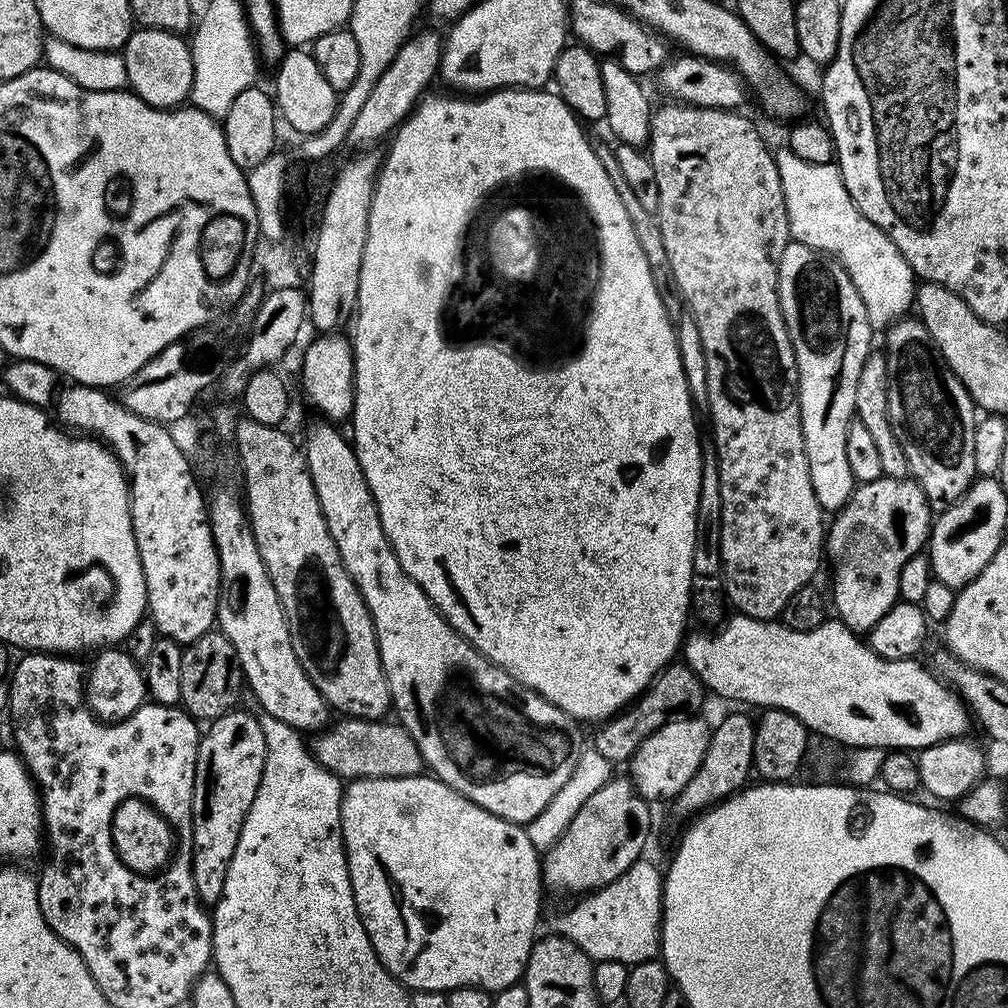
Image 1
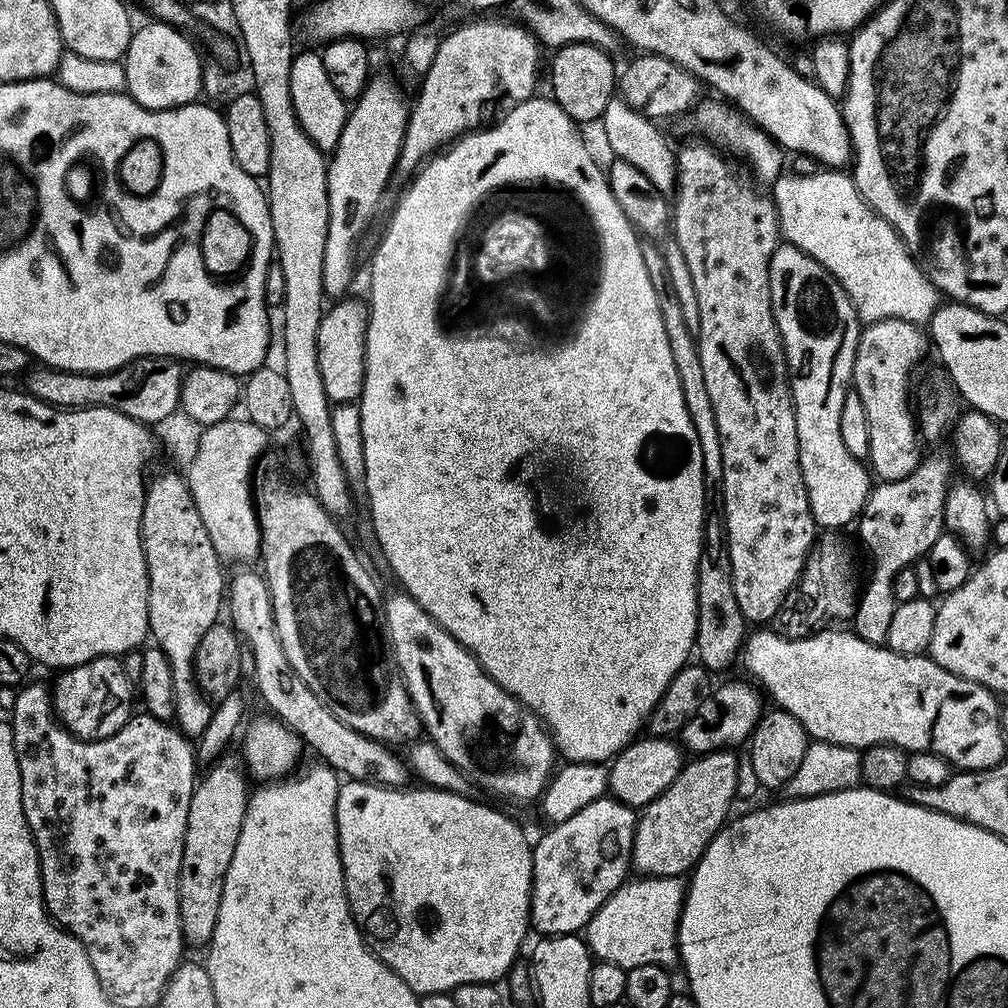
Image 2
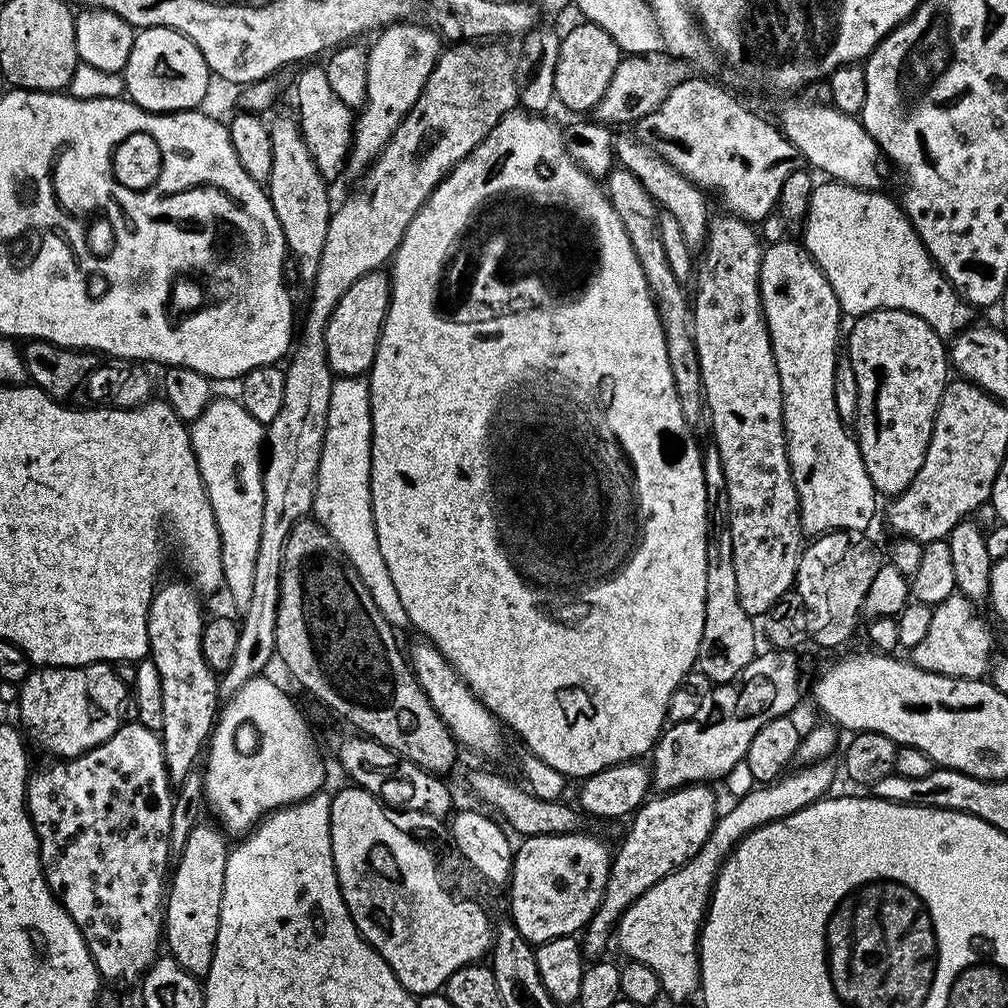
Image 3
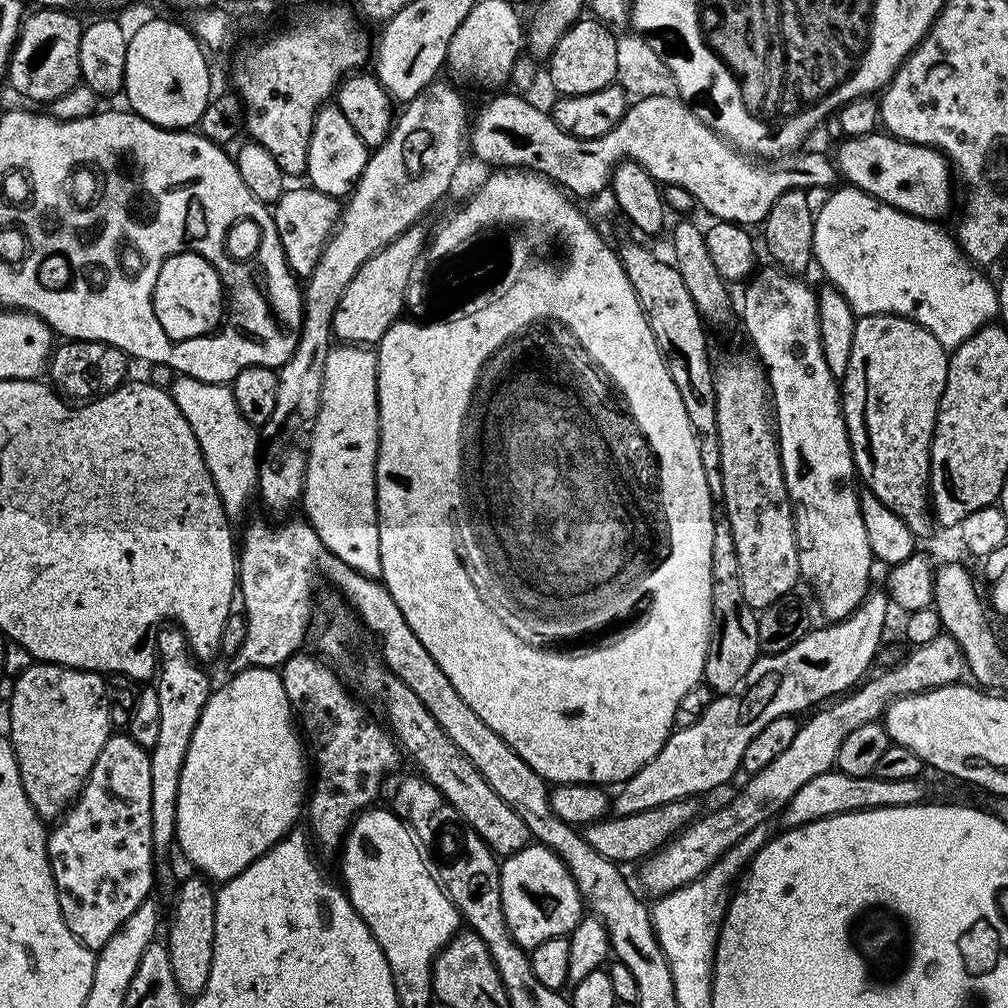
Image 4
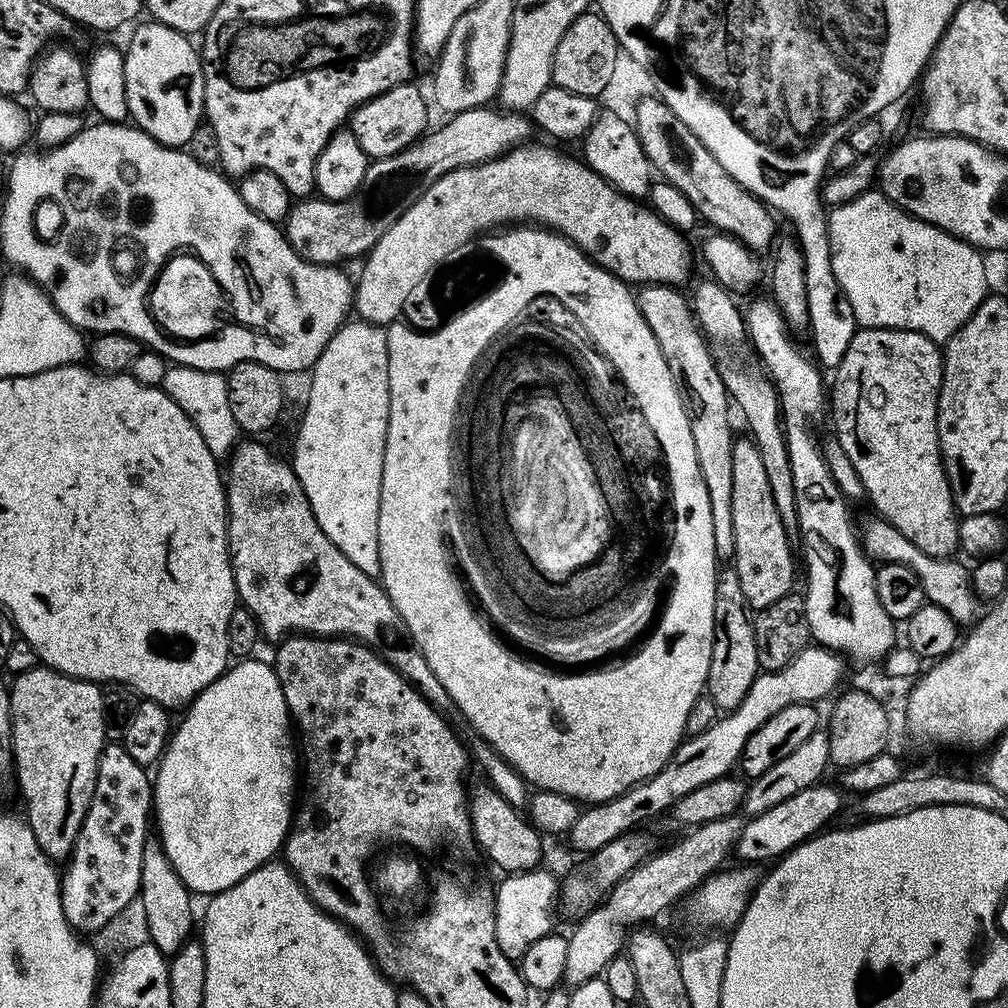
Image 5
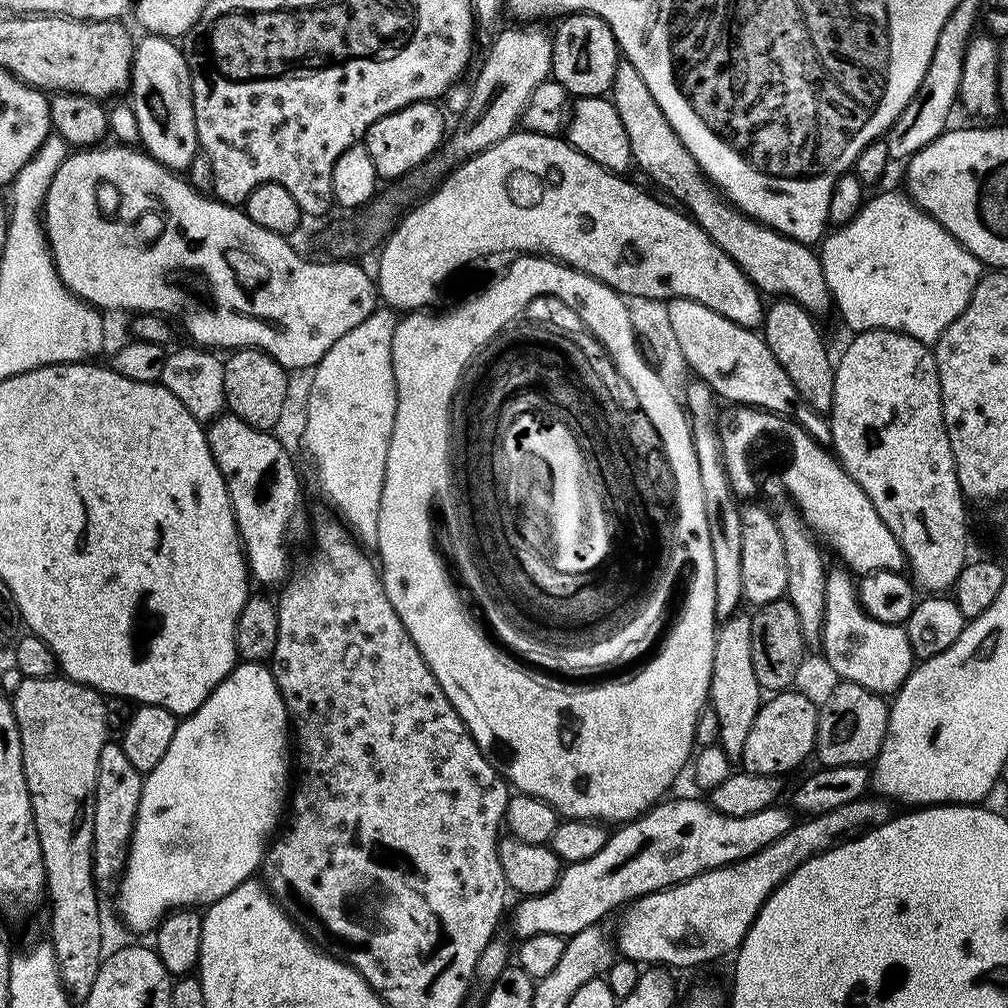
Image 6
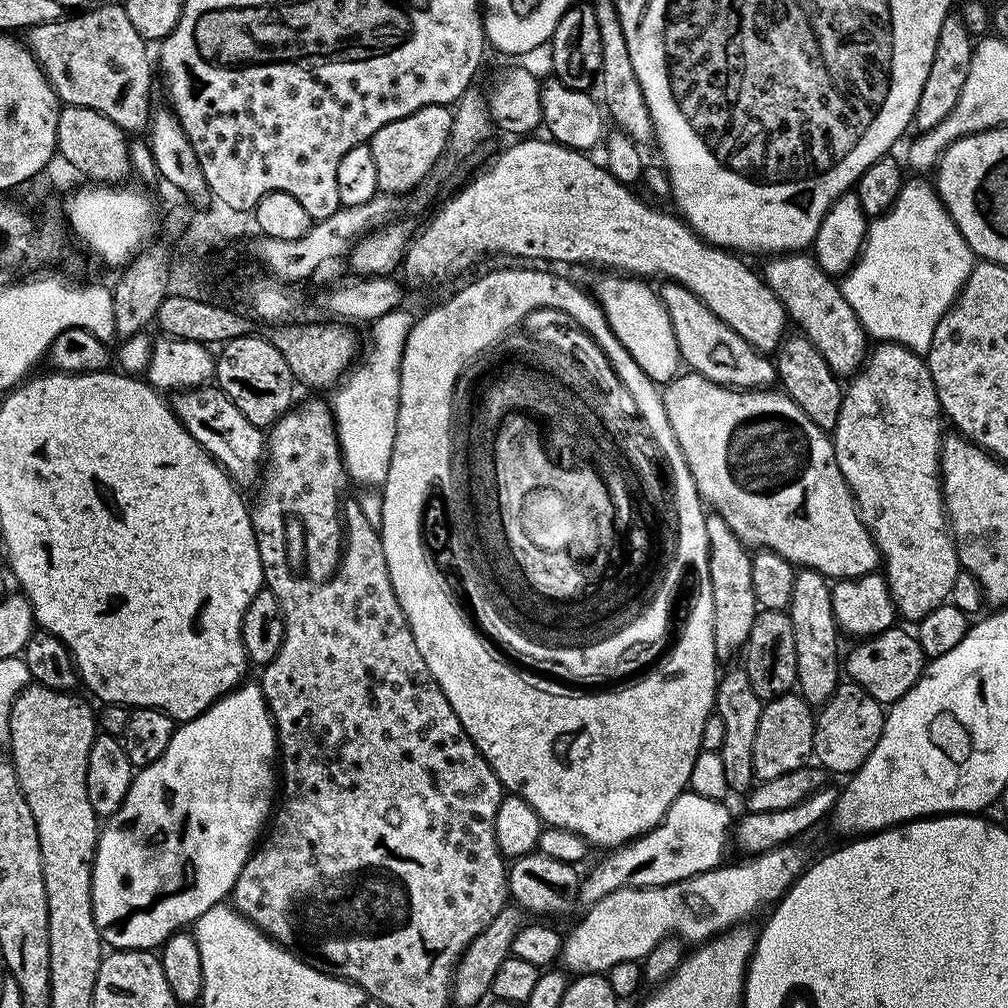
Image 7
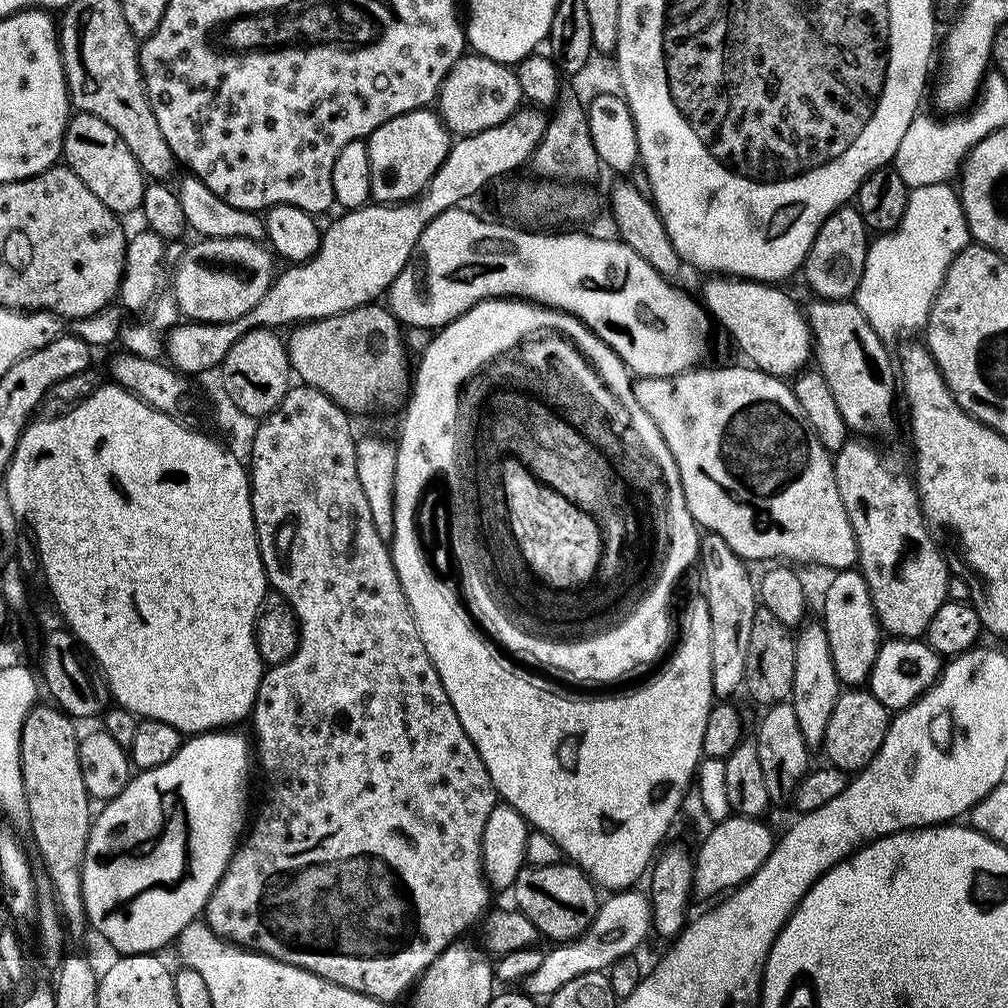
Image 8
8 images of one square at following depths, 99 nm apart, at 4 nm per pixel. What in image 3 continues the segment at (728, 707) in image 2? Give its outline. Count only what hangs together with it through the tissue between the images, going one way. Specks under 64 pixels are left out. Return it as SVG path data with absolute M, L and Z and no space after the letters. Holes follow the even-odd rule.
M792 650L761 651L742 670L738 683L718 684L713 687L710 698L702 702L698 714L690 718L690 722L669 723L660 733L655 748L650 753L650 771L652 774L652 788L657 793L672 792L676 788L684 788L687 784L702 784L713 782L719 776L732 772L739 765L745 754L750 750L750 741L754 734L762 730L766 722L779 716L787 716L792 707L800 700L800 668L796 665L797 653Z

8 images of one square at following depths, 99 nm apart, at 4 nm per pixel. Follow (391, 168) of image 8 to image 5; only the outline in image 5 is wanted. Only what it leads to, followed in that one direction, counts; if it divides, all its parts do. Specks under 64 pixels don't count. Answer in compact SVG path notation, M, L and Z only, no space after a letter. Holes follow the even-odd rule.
M415 83L399 84L365 104L357 104L350 117L350 130L358 138L358 146L372 160L390 158L420 140L425 135L428 124L429 101L415 88Z

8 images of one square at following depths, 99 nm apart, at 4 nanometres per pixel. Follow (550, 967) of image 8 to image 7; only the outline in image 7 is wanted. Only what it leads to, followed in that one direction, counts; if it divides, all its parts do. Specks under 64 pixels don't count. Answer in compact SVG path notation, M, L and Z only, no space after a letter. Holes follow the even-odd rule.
M800 842L780 844L777 848L740 859L744 860L737 864L721 863L719 868L711 868L709 872L679 880L676 884L663 884L657 888L619 888L591 901L587 905L588 913L569 930L568 936L566 932L563 937L559 963L565 964L563 967L572 974L607 974L610 966L618 966L618 962L643 961L645 956L668 937L679 937L684 942L707 942L727 933L724 931L734 927L739 920L746 919L748 908L756 912L763 904L775 905L810 863L808 852Z

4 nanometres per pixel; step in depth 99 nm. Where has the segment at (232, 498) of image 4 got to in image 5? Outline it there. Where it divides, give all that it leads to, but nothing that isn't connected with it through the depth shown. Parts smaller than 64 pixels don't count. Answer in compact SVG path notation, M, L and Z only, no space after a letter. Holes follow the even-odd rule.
M173 365L169 367L160 386L167 396L178 403L183 412L191 418L211 453L218 458L231 453L239 441L240 429L230 411L228 381L223 373Z

